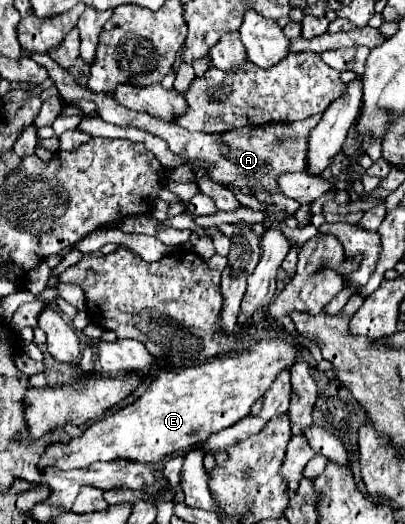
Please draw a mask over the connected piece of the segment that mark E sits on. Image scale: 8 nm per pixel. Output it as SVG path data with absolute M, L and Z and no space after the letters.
M257 340L233 354L223 354L211 362L193 368L163 370L153 384L133 404L115 414L95 420L81 438L69 444L53 444L39 460L39 468L59 464L61 468L81 468L95 460L141 460L159 462L167 454L187 452L195 444L203 444L211 434L217 434L251 412L251 406L269 390L281 370L289 370L297 362L299 350L281 340Z

